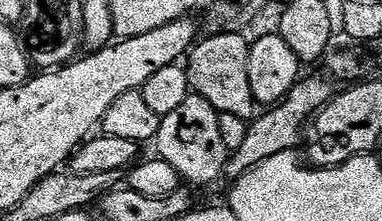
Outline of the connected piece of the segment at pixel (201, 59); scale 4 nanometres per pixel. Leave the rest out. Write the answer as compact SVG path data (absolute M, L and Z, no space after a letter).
M211 34L203 37L191 49L184 66L187 76L190 77L191 91L208 100L208 104L212 104L212 108L219 114L253 119L256 103L252 96L252 84L248 84L249 55L250 43L242 34Z

